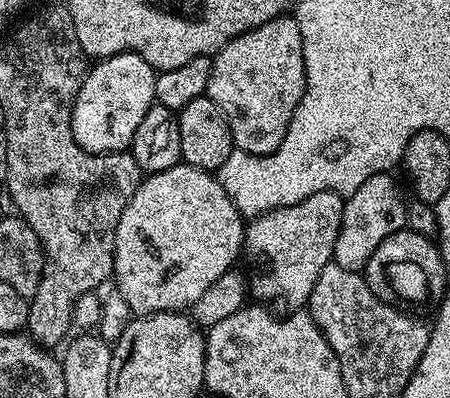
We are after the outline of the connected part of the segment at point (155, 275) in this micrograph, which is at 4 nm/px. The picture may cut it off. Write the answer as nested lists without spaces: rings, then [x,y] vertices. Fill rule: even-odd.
[[[179,164],[164,172],[146,174],[136,188],[132,200],[116,224],[114,237],[114,273],[112,282],[118,285],[122,298],[135,315],[156,312],[189,311],[235,265],[234,262],[244,250],[244,219],[242,213],[232,204],[228,192],[219,184],[217,177],[209,170]]]

